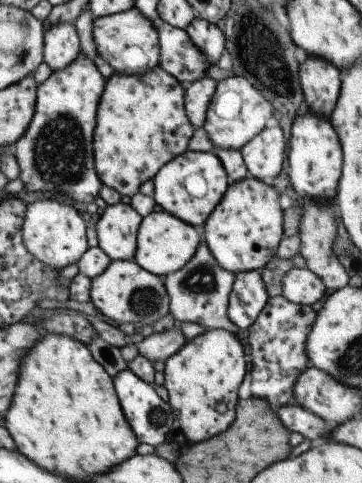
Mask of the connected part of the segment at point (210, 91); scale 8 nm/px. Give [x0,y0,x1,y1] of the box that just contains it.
[185,77,219,128]

